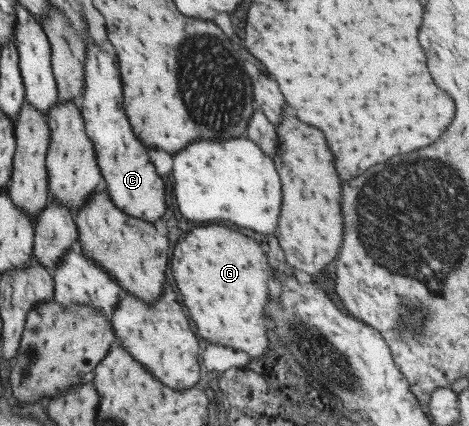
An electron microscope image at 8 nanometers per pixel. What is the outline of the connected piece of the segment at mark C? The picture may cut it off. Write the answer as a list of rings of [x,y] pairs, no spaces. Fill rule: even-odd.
[[[90,40],[92,46],[88,46],[85,58],[85,81],[82,95],[79,99],[80,111],[85,122],[85,131],[89,139],[94,145],[96,162],[101,170],[103,181],[106,184],[105,189],[111,198],[111,201],[122,212],[141,218],[148,223],[156,222],[158,218],[164,216],[166,212],[166,190],[162,177],[155,171],[154,165],[148,157],[149,148],[136,136],[128,115],[124,112],[124,104],[122,104],[122,82],[120,76],[114,68],[114,58],[108,56],[100,46],[96,46]]]

